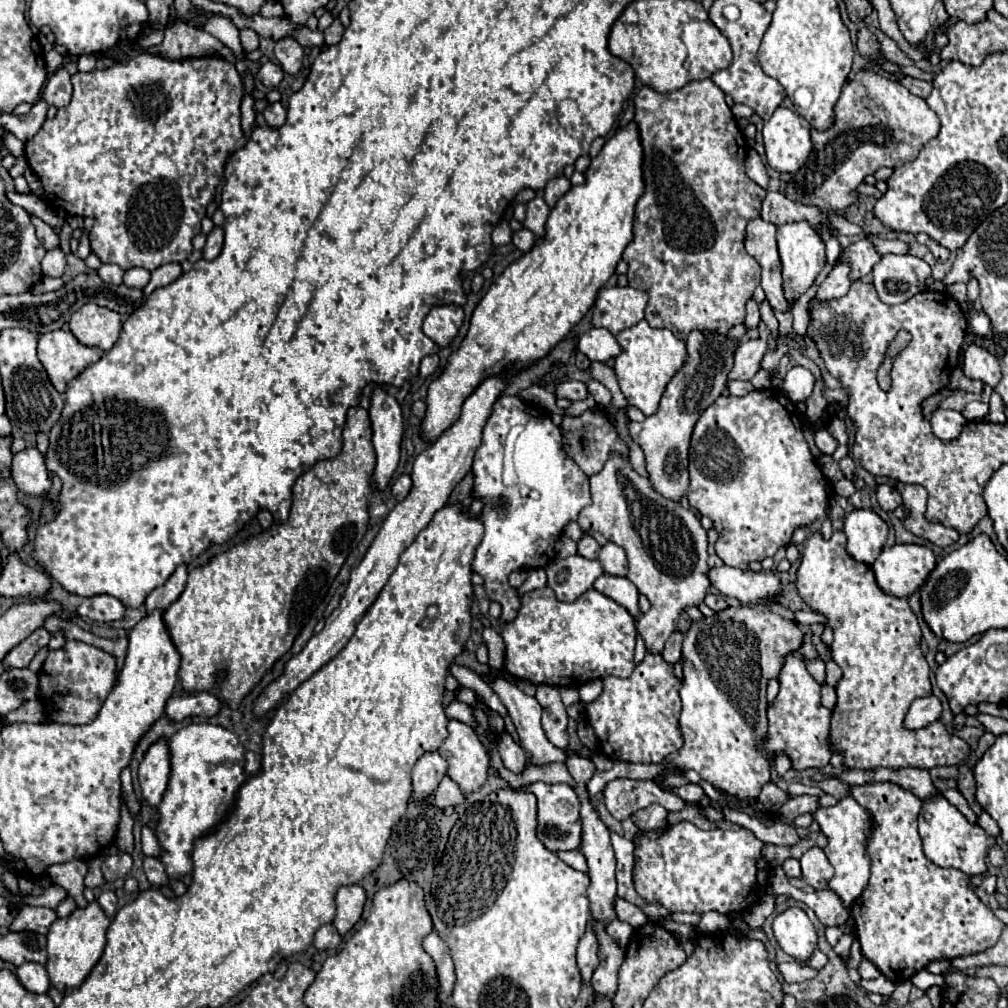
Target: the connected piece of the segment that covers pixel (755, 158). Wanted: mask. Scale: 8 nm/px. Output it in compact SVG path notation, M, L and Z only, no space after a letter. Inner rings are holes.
M749 150L747 158L745 158L745 172L761 188L767 188L769 176L767 176L767 170L765 170L765 166L763 166L763 162L761 162L761 158L759 158L759 154L755 150Z

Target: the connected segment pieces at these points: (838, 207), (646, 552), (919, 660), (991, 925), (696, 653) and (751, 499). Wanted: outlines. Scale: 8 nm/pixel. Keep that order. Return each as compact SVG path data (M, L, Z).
M867 68L859 70L855 78L843 86L841 98L835 106L835 118L837 118L835 126L829 128L827 132L815 132L815 130L811 132L813 152L809 154L807 162L799 168L799 172L791 176L791 180L785 184L783 190L783 194L789 200L807 206L817 206L827 216L831 214L845 216L849 206L857 202L859 198L857 188L863 184L867 174L875 174L883 166L897 168L899 164L909 162L939 132L939 118L927 106L925 100L913 96L899 80L879 76L875 70L867 70Z
M621 456L607 460L603 470L591 476L591 500L591 506L579 512L579 528L583 532L593 528L625 550L629 560L627 578L651 602L649 612L637 620L637 632L649 654L661 654L683 608L689 604L699 606L707 594L707 530L691 510L661 496Z
M835 530L829 540L821 536L821 532L811 534L805 540L801 566L797 570L797 592L799 596L811 606L811 610L821 612L827 616L827 626L833 630L833 644L831 656L843 670L843 678L837 684L837 706L831 718L831 742L833 752L845 754L847 768L903 768L903 766L917 766L917 768L933 768L941 764L961 764L967 754L969 746L957 736L947 734L945 726L937 720L921 730L907 730L903 728L903 718L915 698L931 694L929 682L929 666L925 656L919 648L921 630L917 618L913 616L907 598L897 598L885 594L877 584L869 564L857 562L847 550L847 538L841 530Z
M891 782L853 786L851 796L873 816L873 830L867 848L871 858L871 878L863 894L851 904L855 934L863 956L871 960L887 980L901 984L911 980L933 960L953 960L957 956L969 956L991 948L999 940L1005 924L977 898L967 874L955 868L939 868L925 856L917 832L917 816L923 802Z
M731 606L727 610L717 612L715 616L693 620L691 626L683 634L683 686L681 686L681 738L683 746L669 754L659 764L631 764L631 762L613 762L611 770L595 772L595 776L589 780L587 790L591 796L601 792L607 782L615 778L629 778L629 780L653 780L667 768L681 768L681 770L695 770L703 780L709 784L729 792L737 794L741 800L755 802L759 790L763 784L769 782L773 756L767 756L759 750L761 742L769 740L769 722L767 722L767 682L773 678L779 678L783 670L783 662L787 654L797 652L803 646L803 632L799 630L795 620L787 620L769 608L757 606Z
M779 388L753 390L747 396L719 396L697 420L689 450L689 504L703 516L709 516L717 530L723 530L715 544L717 556L735 568L747 568L751 560L775 556L781 546L791 542L797 526L807 526L827 514L831 486L823 478L809 444L803 436L801 414Z

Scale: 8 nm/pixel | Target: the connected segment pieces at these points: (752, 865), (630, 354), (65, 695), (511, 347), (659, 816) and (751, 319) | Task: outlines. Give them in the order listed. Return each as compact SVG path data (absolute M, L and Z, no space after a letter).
M683 820L671 826L657 840L641 840L641 846L635 848L635 868L633 882L637 894L645 902L657 902L669 912L687 912L687 914L703 914L709 910L717 910L721 914L739 914L749 910L759 898L767 892L771 866L763 858L765 842L755 838L755 834L747 828L741 830L701 830L695 824Z
M641 320L633 328L619 332L615 338L623 348L623 352L615 358L615 366L613 366L621 392L625 394L631 406L637 406L645 416L651 416L659 408L659 400L667 382L685 362L687 356L685 344L665 328L663 330L651 328L647 320Z
M69 640L63 648L51 650L39 672L39 700L45 708L45 722L59 722L71 726L83 726L93 722L107 694L115 686L115 680L115 658L101 648L79 640Z
M629 122L625 128L615 132L605 142L599 156L591 160L589 168L585 170L585 182L581 186L573 186L555 204L545 224L547 234L537 240L537 246L521 256L517 262L513 262L477 304L463 344L449 356L447 368L429 384L427 412L423 418L423 436L429 442L437 440L459 418L461 404L477 388L479 382L489 376L501 374L501 370L509 364L525 368L527 364L543 358L589 312L599 288L613 276L623 250L633 240L633 212L643 192L643 146L639 126L635 122Z
M651 804L639 812L633 814L633 820L637 828L641 830L655 830L659 826L667 826L667 810L661 804Z
M751 298L751 300L747 300L745 326L747 326L747 328L753 328L753 326L757 326L757 324L759 324L759 320L761 320L761 316L759 316L759 306L757 306L757 302Z

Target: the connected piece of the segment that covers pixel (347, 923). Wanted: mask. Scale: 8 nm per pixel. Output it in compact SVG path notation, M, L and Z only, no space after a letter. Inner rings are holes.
M359 884L341 886L335 894L335 904L337 904L337 914L333 926L339 930L339 934L345 934L361 918L363 904L365 904L365 890Z

